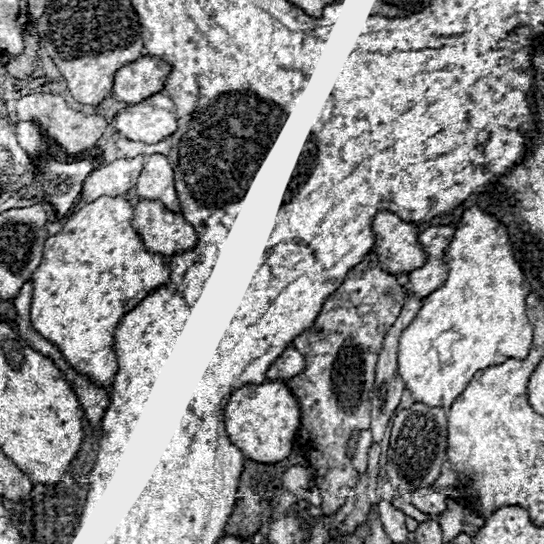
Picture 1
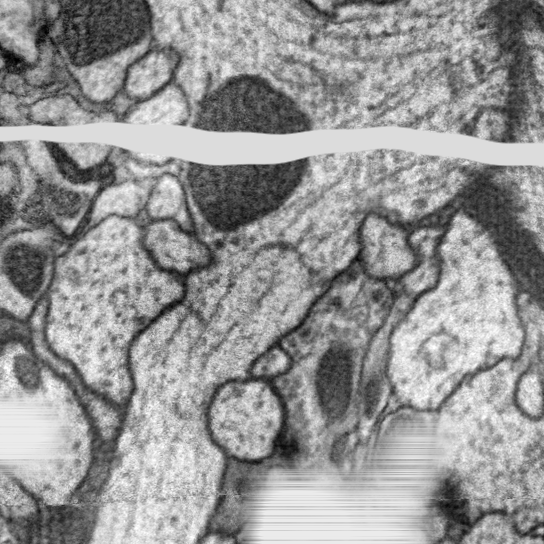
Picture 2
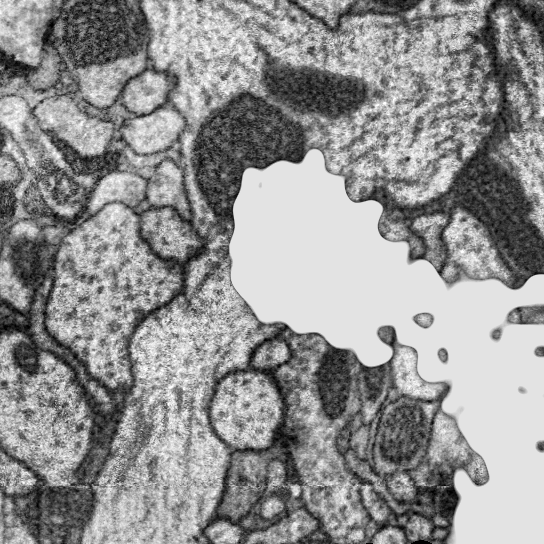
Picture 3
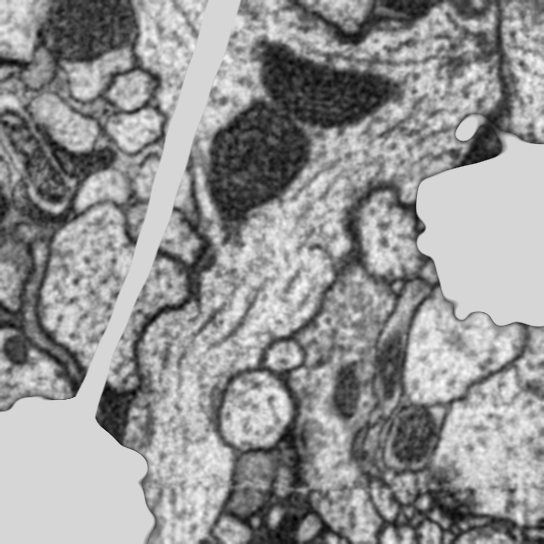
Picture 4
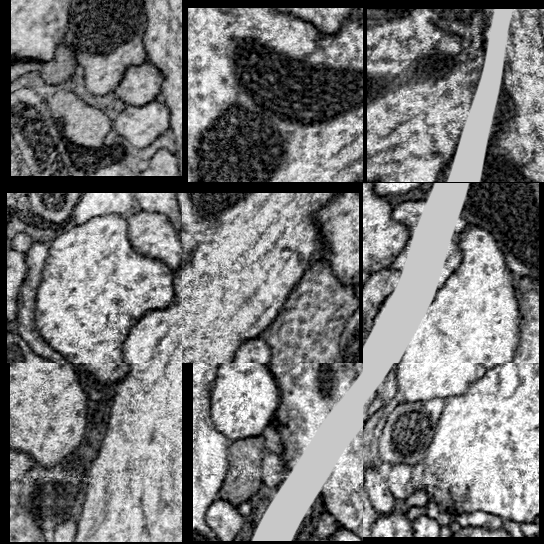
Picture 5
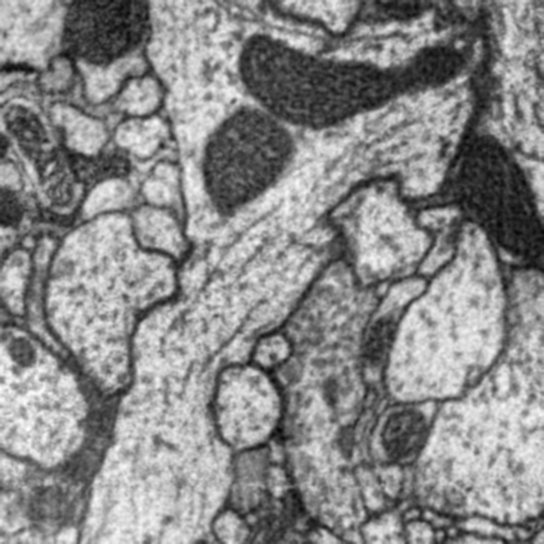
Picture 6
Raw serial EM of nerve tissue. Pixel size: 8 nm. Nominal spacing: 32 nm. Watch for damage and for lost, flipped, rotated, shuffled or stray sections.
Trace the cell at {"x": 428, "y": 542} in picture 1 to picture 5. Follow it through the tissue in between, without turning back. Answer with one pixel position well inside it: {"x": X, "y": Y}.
{"x": 427, "y": 532}

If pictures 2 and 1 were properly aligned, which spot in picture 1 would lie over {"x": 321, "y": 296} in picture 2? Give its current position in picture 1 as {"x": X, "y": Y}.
{"x": 333, "y": 293}

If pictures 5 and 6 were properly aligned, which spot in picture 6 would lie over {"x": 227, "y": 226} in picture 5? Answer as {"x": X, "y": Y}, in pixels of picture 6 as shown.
{"x": 243, "y": 220}

